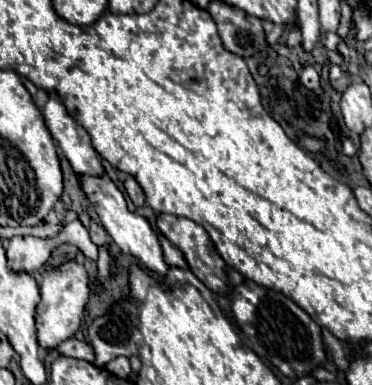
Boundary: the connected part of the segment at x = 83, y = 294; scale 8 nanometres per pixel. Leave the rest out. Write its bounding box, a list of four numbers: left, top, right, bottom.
[37,263,89,351]

